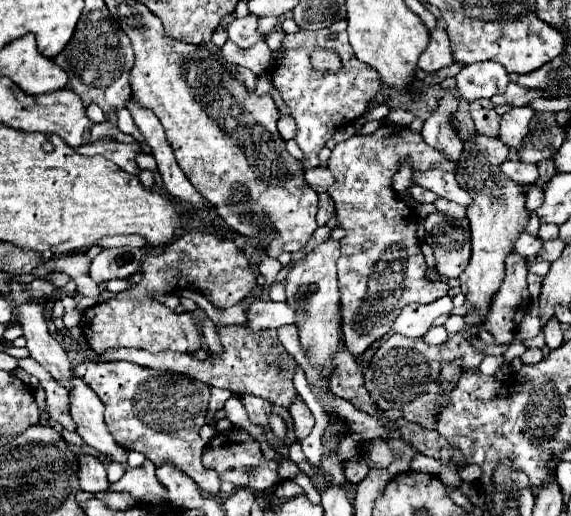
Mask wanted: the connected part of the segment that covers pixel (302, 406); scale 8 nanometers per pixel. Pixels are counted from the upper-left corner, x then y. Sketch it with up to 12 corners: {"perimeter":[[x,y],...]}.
{"perimeter":[[301,398],[289,406],[297,438],[309,436],[315,422]]}

